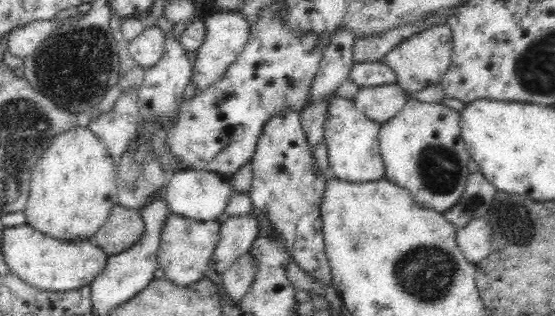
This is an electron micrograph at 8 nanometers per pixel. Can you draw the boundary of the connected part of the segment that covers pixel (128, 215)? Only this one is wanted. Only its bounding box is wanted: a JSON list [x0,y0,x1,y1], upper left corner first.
[92,204,144,256]

